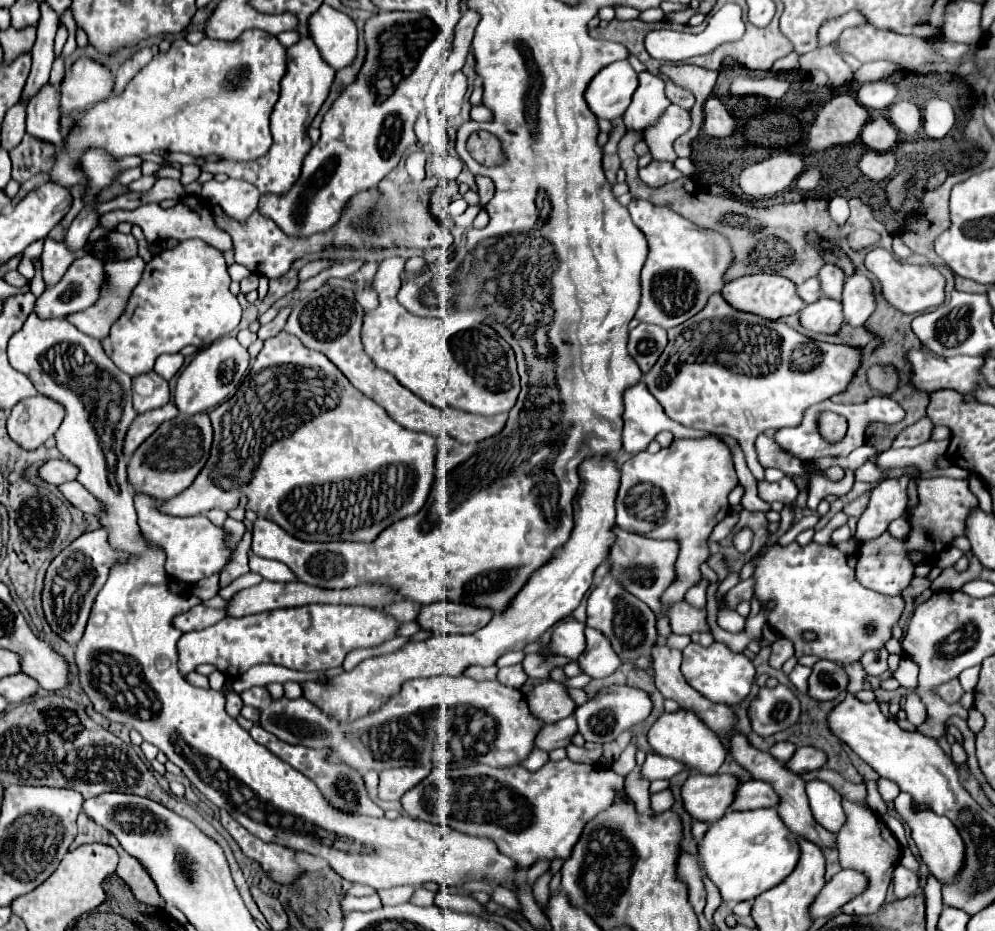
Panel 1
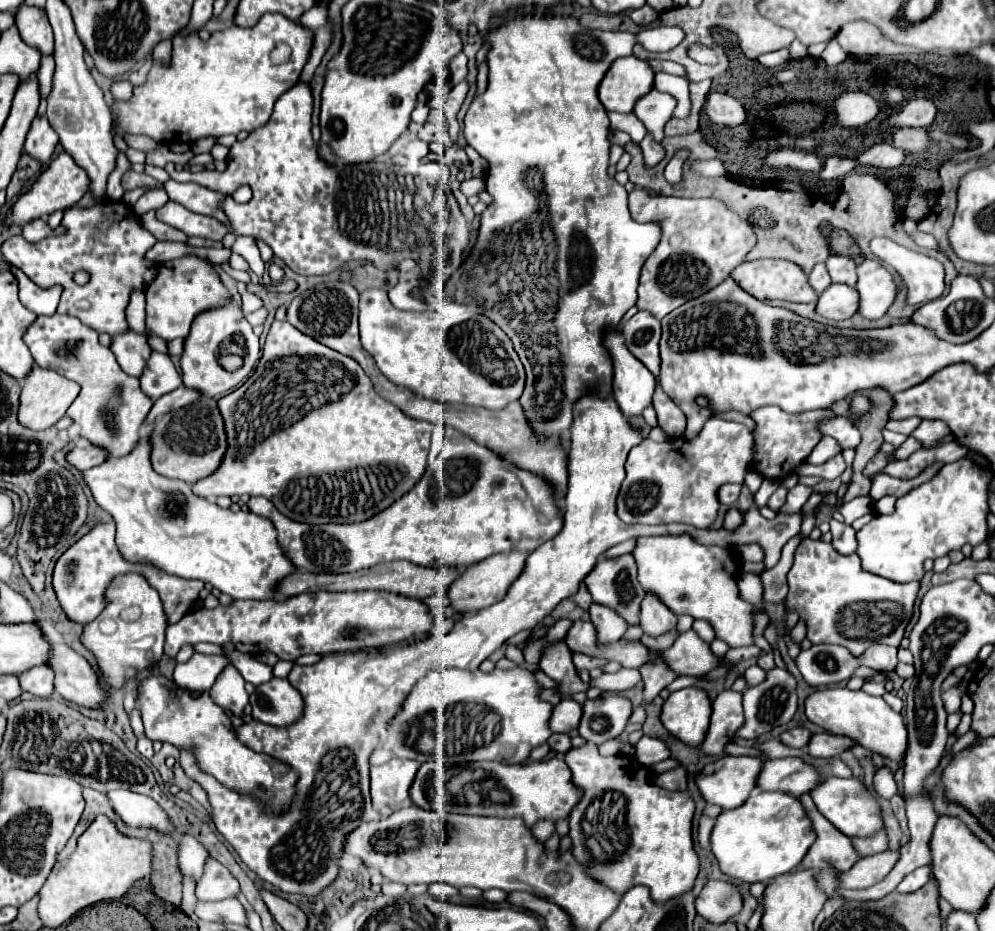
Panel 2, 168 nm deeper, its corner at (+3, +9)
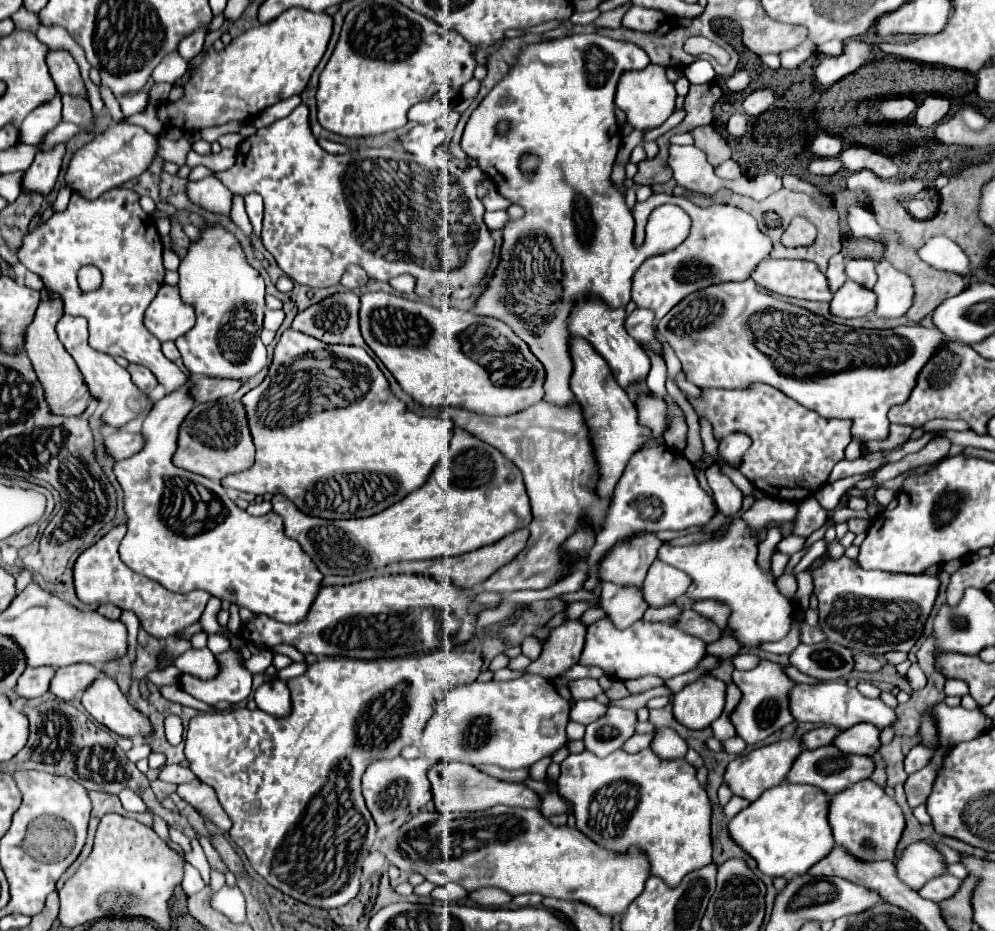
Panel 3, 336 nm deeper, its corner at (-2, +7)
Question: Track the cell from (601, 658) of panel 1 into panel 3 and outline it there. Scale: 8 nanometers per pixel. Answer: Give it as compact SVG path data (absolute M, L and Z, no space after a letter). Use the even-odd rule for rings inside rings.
M603 583L601 585L601 607L607 611L607 617L619 629L623 629L639 621L649 605L643 599L643 591L639 587Z

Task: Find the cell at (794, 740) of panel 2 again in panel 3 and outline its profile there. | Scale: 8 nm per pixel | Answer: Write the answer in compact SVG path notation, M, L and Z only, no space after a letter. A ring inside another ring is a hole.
M823 725L823 727L817 727L809 733L803 735L803 745L805 749L817 749L817 747L823 747L823 745L829 745L833 743L833 739L841 733L839 727L835 725Z

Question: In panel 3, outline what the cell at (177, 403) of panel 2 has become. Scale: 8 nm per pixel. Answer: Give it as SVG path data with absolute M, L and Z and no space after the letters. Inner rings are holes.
M197 375L197 379L193 379L193 385L191 385L191 395L195 395L197 403L219 401L239 391L243 383L245 383L243 379L219 379L219 377Z

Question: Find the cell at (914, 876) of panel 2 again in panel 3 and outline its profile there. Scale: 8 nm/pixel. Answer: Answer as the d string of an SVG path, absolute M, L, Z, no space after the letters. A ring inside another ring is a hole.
M941 875L937 879L931 879L923 889L919 889L919 895L939 903L939 901L953 897L959 887L961 887L961 879L957 879L953 875Z

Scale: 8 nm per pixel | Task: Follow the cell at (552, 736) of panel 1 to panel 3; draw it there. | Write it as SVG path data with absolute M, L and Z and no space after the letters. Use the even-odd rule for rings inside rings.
M595 699L577 701L577 703L573 703L573 707L571 707L571 721L589 725L589 723L593 723L595 719L599 719L601 715L605 715L605 711L607 711L607 705L595 701Z

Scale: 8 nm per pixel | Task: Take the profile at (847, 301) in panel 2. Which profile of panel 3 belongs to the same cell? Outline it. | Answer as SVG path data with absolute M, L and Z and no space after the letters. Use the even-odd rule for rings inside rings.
M847 281L831 301L831 313L841 319L865 317L867 313L875 311L875 307L877 307L875 291L865 289L855 281Z

